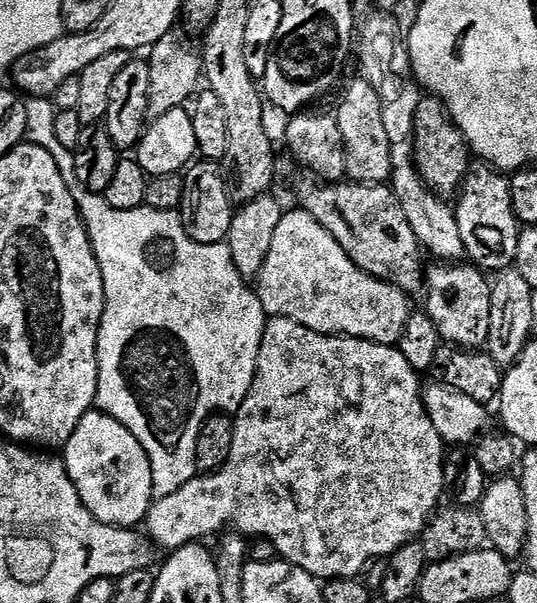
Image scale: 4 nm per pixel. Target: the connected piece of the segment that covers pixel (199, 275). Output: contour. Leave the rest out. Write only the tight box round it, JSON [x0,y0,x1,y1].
[27,97,266,499]

